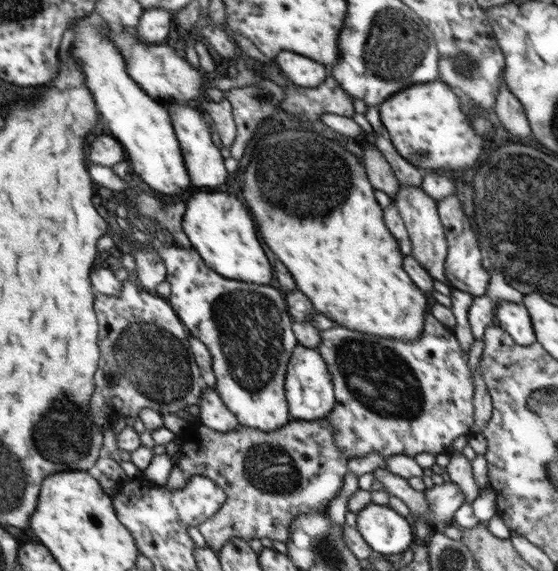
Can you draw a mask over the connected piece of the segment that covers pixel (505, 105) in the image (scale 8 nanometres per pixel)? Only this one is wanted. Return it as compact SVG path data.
M502 82L497 91L497 99L495 99L495 111L499 120L513 136L517 138L527 138L531 134L527 116L523 112L523 106L519 104L519 100L511 94L511 90L507 88L505 82Z

